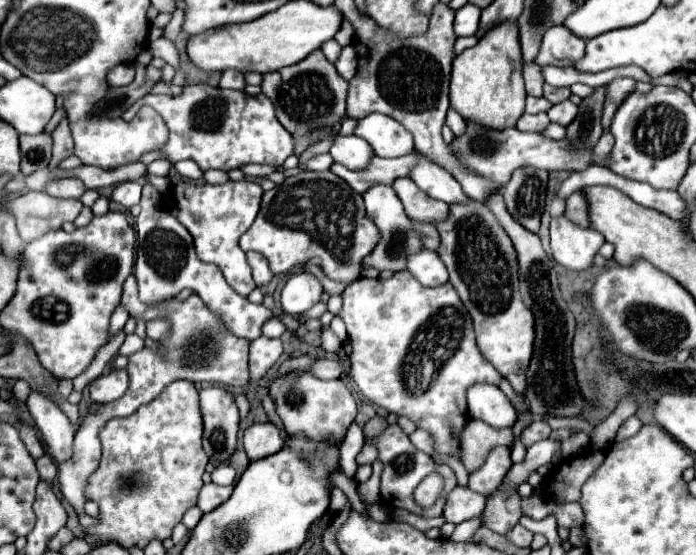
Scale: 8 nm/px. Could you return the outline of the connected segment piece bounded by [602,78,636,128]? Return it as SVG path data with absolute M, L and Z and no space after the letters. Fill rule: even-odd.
M616 78L610 84L606 84L606 98L604 98L604 114L602 114L602 126L610 126L610 120L616 112L616 108L620 106L620 102L624 100L624 96L628 92L634 90L636 80L632 78Z

